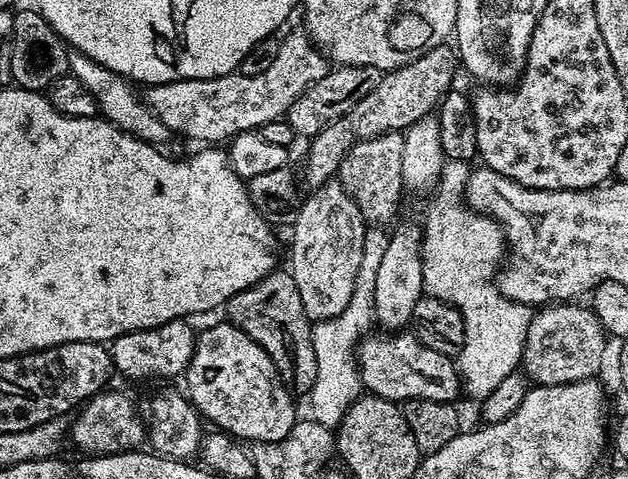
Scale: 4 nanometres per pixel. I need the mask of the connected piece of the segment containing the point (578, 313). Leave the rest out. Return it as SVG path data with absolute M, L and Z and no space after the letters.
M546 304L530 319L520 370L534 386L590 380L602 366L608 335L589 305L574 305L578 304Z

